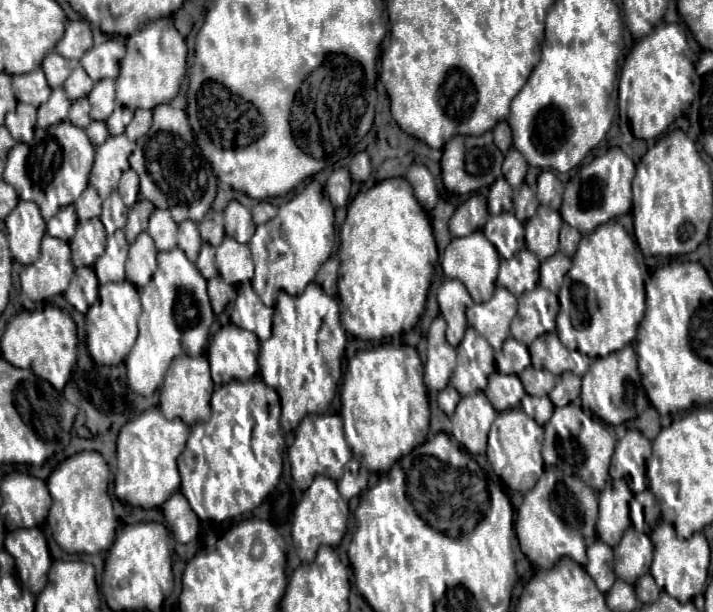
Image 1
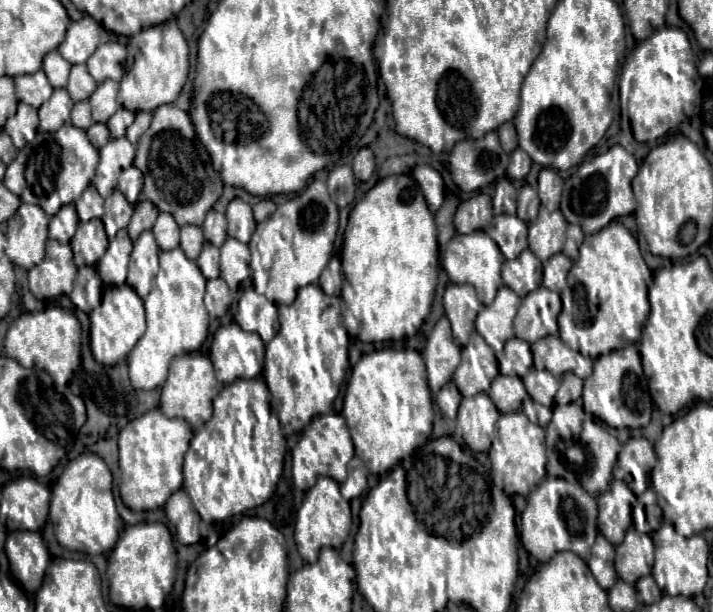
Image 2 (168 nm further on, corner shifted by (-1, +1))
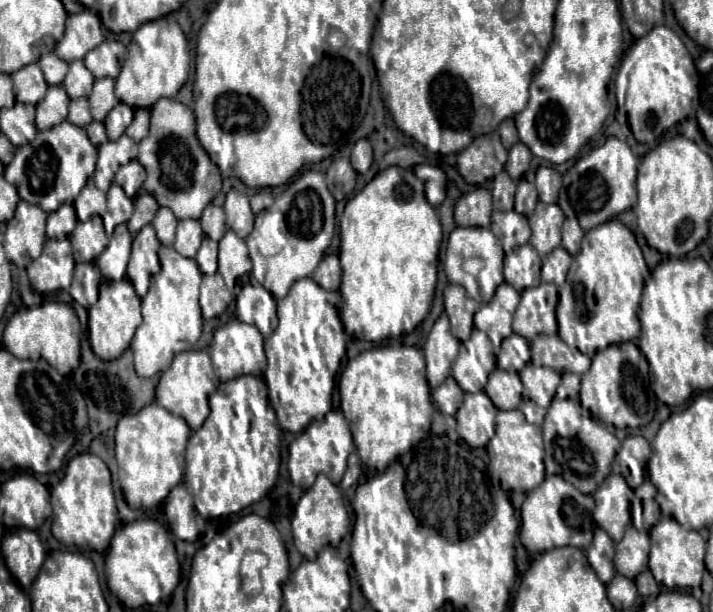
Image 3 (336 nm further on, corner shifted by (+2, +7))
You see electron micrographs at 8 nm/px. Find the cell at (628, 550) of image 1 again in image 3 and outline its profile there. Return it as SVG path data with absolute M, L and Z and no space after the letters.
M633 526L627 528L623 540L615 544L615 568L621 576L635 578L643 570L647 570L649 558L649 536L647 532L639 532Z

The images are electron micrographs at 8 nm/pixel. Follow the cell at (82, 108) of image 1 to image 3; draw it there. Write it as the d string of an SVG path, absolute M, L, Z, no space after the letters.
M79 98L79 100L73 100L73 102L69 104L69 116L67 116L67 122L85 128L91 120L93 120L93 118L91 118L91 110L89 110L87 98Z

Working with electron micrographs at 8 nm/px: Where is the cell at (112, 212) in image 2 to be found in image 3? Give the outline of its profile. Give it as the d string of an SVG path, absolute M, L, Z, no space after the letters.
M111 184L107 192L107 214L103 216L103 224L107 234L113 232L113 228L121 222L127 222L133 212L133 200L119 188L119 184Z

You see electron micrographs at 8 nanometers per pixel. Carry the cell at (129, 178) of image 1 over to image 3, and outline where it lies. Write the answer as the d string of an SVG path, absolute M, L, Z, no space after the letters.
M131 160L131 164L125 164L123 168L119 168L115 176L115 182L125 190L129 198L133 198L139 192L143 180L145 180L145 168L137 160Z

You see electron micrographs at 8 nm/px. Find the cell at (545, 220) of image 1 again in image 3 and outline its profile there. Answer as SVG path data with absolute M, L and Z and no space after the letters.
M539 202L533 216L529 218L531 226L531 240L529 244L541 254L549 254L553 248L561 244L561 224L565 216L557 204L543 204Z

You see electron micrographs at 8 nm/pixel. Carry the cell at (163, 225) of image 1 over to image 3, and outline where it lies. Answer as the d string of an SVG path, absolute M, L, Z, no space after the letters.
M159 208L155 220L153 220L153 228L157 232L157 238L161 240L161 244L171 246L175 240L175 228L177 228L177 220L175 214L169 208Z

